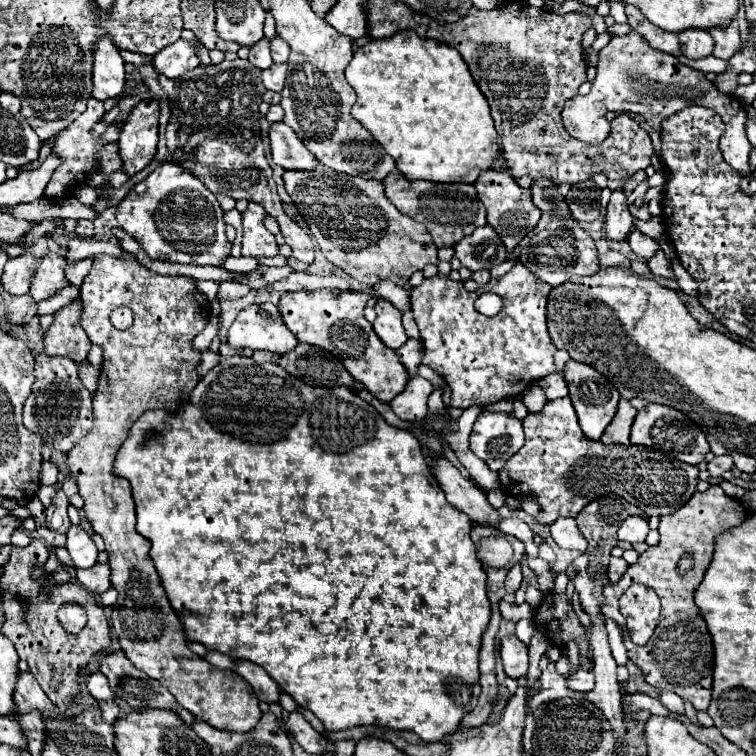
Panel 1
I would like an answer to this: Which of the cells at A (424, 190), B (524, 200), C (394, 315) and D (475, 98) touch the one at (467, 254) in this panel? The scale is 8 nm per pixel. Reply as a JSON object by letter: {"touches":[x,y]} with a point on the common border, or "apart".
{"A":{"touches":[468,234]},"B":{"touches":[498,236]},"C":"apart","D":"apart"}

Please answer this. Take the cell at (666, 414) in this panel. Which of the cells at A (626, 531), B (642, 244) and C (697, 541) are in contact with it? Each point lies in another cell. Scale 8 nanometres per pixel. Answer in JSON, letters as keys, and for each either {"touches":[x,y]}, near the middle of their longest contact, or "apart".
{"A":"apart","B":"apart","C":"apart"}

